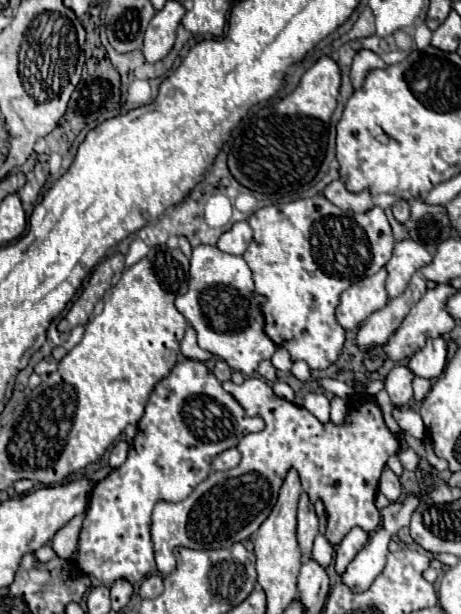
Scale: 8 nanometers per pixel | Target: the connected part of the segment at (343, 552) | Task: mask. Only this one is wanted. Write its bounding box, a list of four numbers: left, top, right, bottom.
[335,528,369,574]

